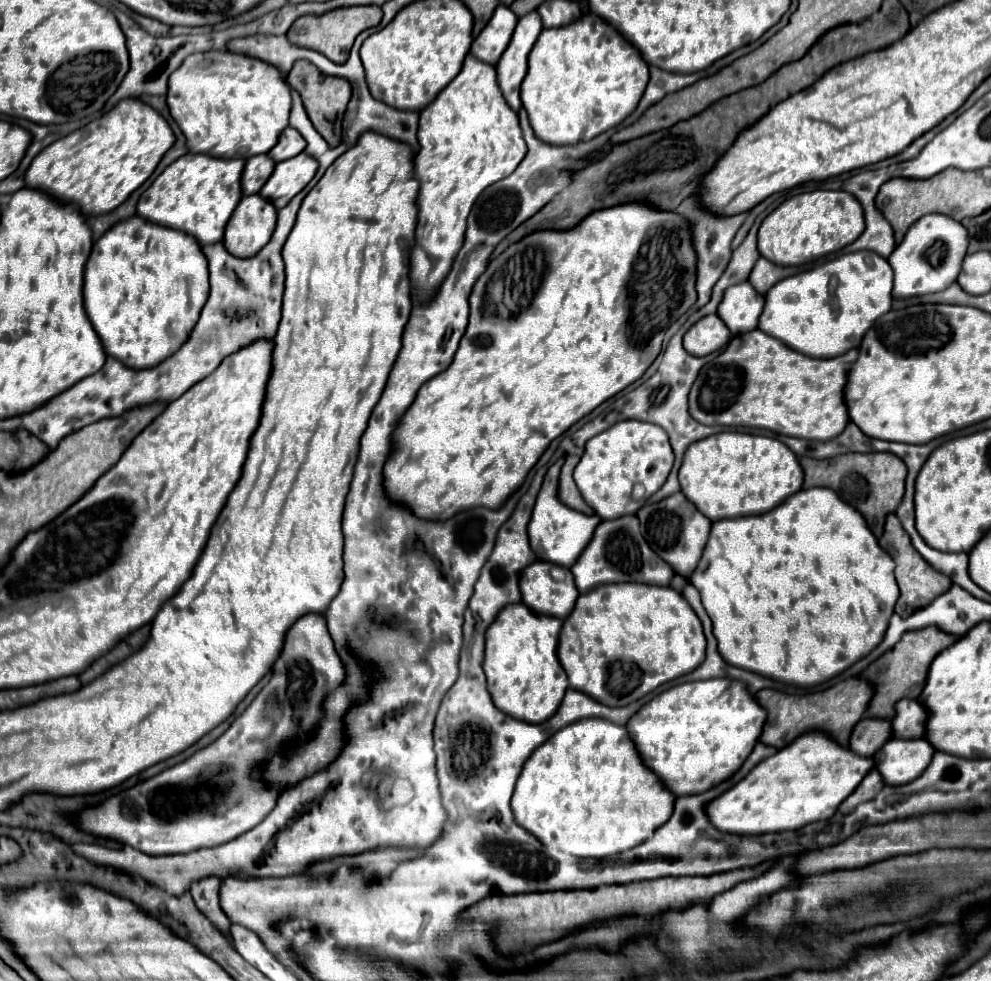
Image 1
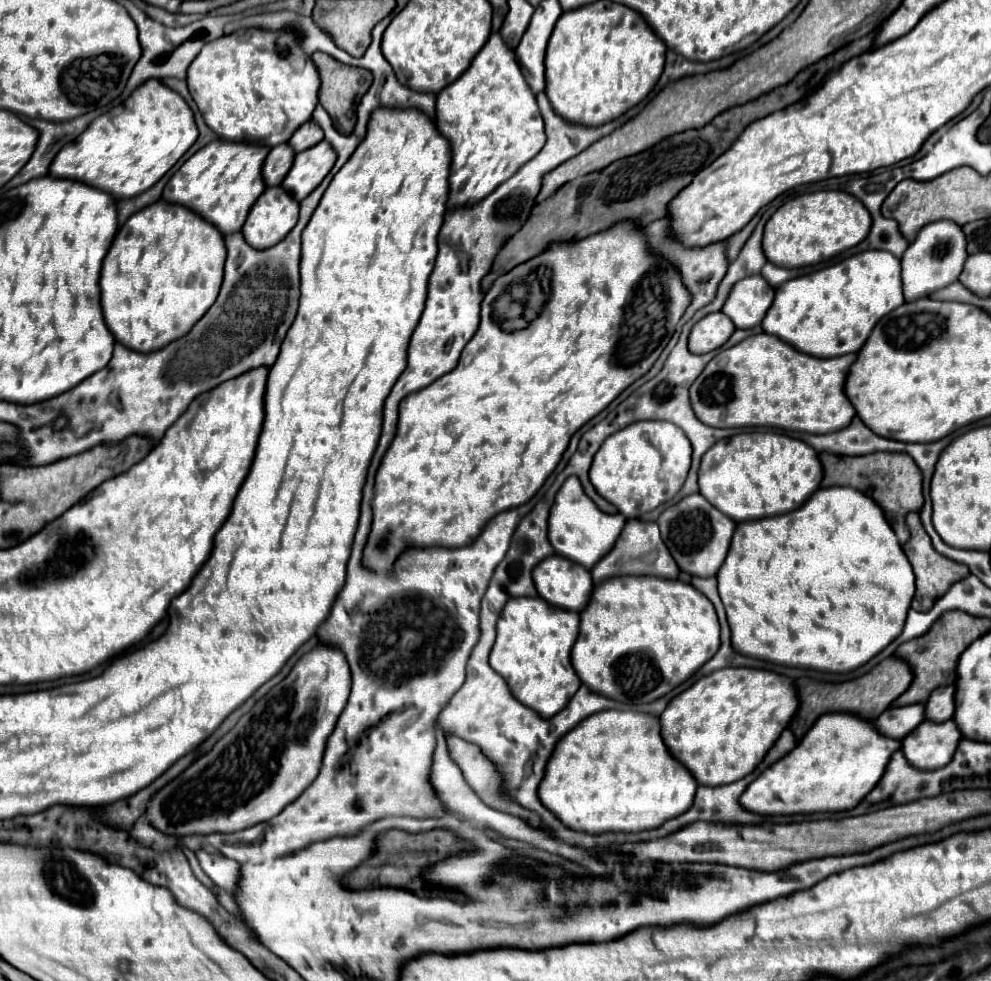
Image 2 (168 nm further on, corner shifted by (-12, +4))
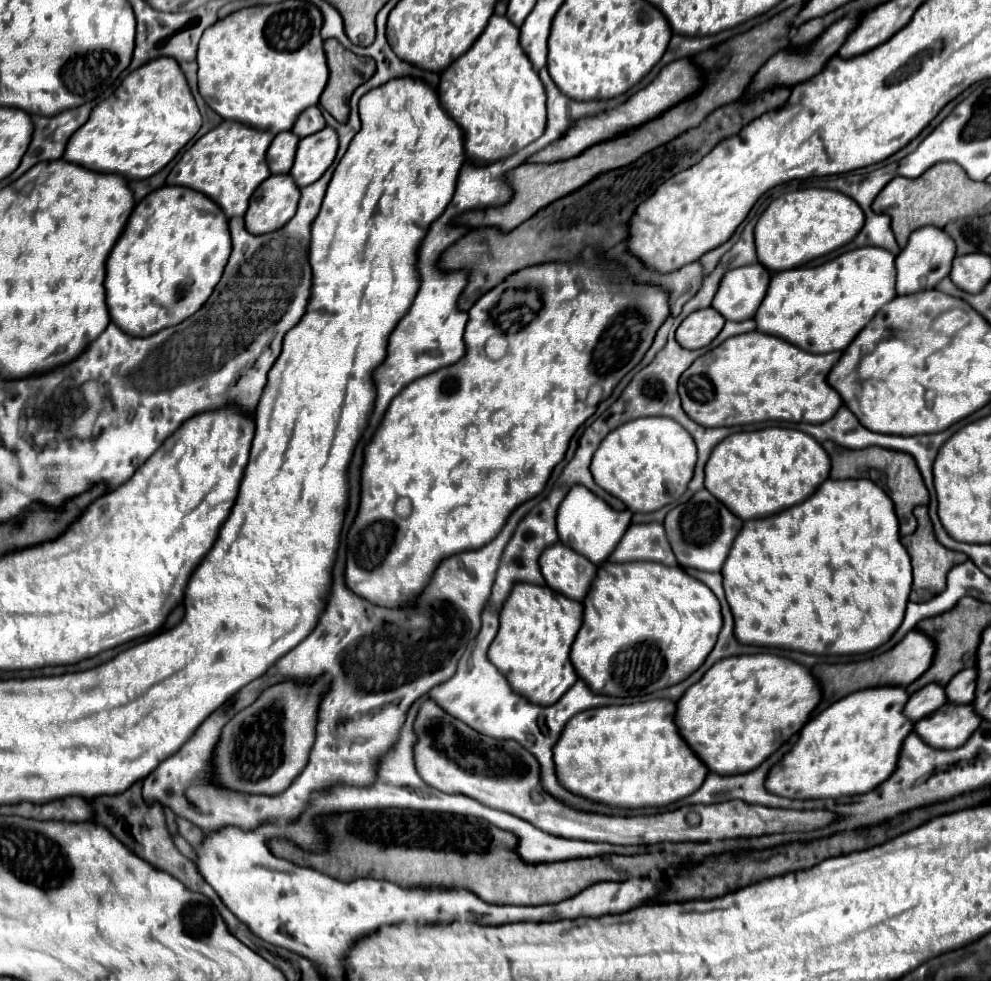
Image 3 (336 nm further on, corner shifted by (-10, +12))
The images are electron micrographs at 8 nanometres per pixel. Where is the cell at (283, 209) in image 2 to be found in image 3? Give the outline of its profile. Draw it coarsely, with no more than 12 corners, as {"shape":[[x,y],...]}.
{"shape":[[290,174],[266,178],[244,214],[254,236],[282,228],[298,208]]}

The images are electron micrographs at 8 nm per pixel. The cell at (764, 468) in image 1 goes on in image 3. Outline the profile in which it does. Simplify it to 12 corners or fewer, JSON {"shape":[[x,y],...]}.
{"shape":[[808,434],[718,442],[704,488],[742,520],[804,502],[830,472]]}

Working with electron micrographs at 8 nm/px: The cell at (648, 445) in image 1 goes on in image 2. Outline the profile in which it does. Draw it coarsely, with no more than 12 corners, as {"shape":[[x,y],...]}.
{"shape":[[644,420],[606,438],[590,482],[626,518],[688,476],[690,440]]}

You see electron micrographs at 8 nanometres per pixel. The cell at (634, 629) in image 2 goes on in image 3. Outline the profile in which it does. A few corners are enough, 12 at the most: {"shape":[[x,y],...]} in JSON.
{"shape":[[598,566],[570,660],[592,692],[686,680],[722,628],[680,566]]}

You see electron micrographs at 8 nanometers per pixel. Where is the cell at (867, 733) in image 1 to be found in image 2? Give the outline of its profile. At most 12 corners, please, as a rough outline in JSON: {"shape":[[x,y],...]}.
{"shape":[[924,704],[888,708],[876,728],[902,740],[924,720]]}

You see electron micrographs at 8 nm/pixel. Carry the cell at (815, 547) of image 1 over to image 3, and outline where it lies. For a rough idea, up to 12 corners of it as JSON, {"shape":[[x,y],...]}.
{"shape":[[826,480],[746,520],[722,568],[742,644],[866,654],[912,566],[892,500]]}

